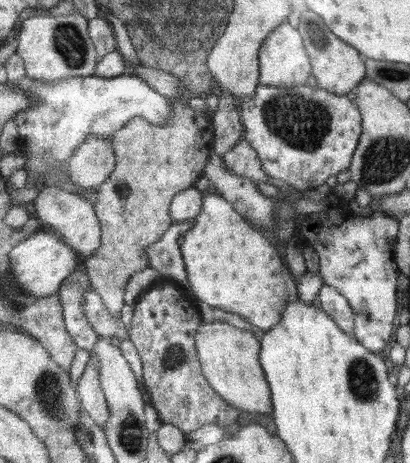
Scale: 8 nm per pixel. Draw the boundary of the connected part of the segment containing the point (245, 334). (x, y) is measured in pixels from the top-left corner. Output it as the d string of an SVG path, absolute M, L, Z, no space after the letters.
M202 322L194 333L194 346L201 372L208 385L228 404L248 412L273 412L271 391L259 362L260 342L257 334L229 323Z

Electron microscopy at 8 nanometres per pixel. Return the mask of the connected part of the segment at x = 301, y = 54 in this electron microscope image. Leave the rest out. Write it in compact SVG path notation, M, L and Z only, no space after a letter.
M284 22L264 39L259 52L259 84L271 87L296 87L307 84L312 66L302 36L291 24Z

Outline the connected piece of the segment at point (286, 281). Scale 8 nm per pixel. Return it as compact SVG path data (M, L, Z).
M205 192L200 214L191 220L183 242L183 253L188 266L188 283L200 302L238 314L263 334L278 325L288 301L298 299L296 280L287 268L283 253L270 238L258 231L246 217L240 216L232 204L222 196Z

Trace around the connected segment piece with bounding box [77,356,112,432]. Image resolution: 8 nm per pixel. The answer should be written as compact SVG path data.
M90 356L77 389L79 390L80 399L84 403L86 414L107 432L112 414L102 386L100 363Z

